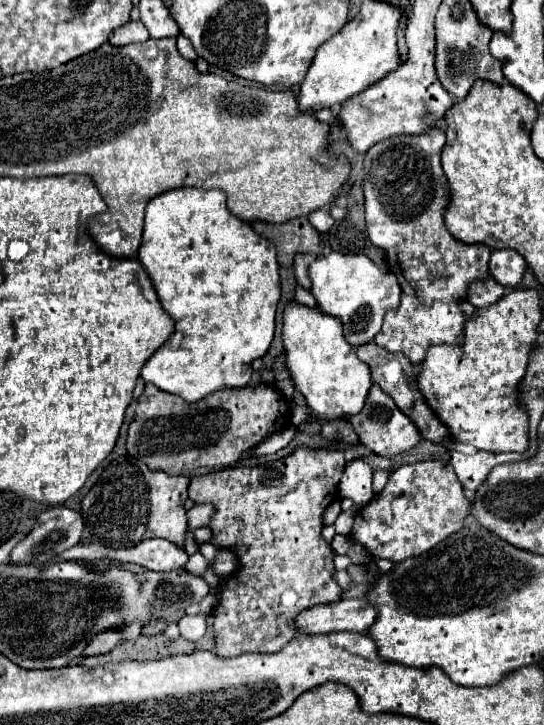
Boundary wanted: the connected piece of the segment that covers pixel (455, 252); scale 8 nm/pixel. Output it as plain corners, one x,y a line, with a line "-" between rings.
433,127
425,135
399,135
395,139
383,139
371,147
365,155
365,219
367,233
373,245
385,249
387,265
397,275
401,285
401,303
395,311
387,311
387,319
379,335
375,335
375,343
391,353
403,353
411,359
411,363
423,363
431,345
447,343
447,345
463,345
463,329
467,323
465,313
461,311
459,301
467,299
469,285
473,281
485,281
489,277
487,263
491,249
483,245
465,245
459,243
443,223
443,207
447,207
447,199
451,199
451,191
447,187
447,177
441,167
441,151
445,147
445,133

